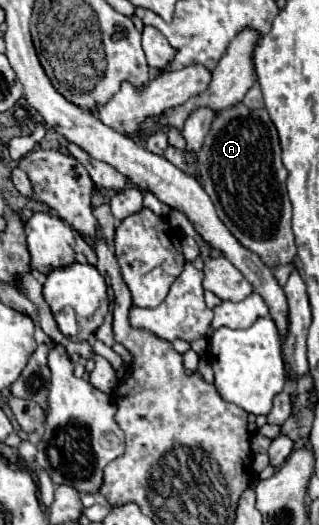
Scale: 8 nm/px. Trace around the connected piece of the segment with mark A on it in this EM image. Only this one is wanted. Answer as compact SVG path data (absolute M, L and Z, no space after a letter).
M238 102L216 112L200 150L186 150L186 140L174 126L168 130L168 144L186 156L188 174L198 178L212 198L218 218L244 248L258 254L268 266L296 262L296 246L290 230L292 210L284 190L288 172L280 160L276 128L264 108L254 110Z

